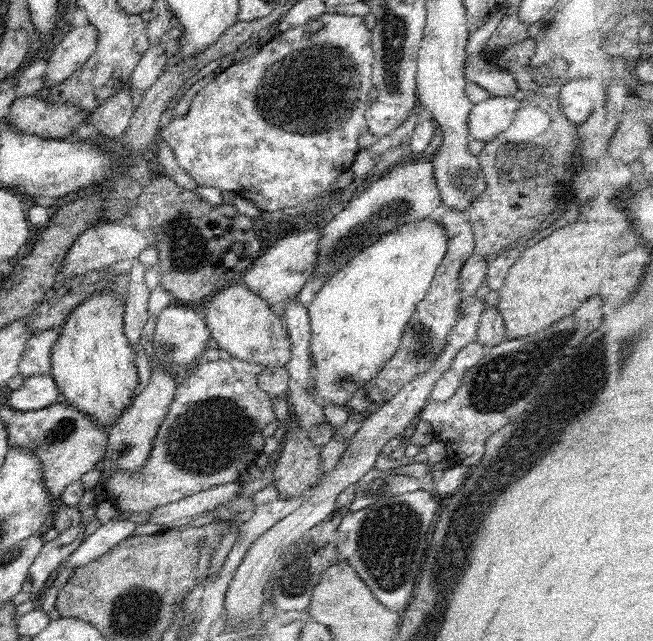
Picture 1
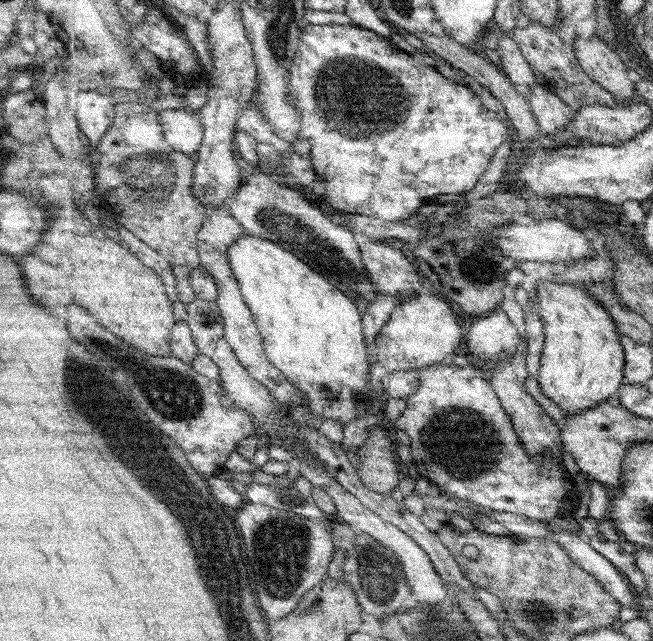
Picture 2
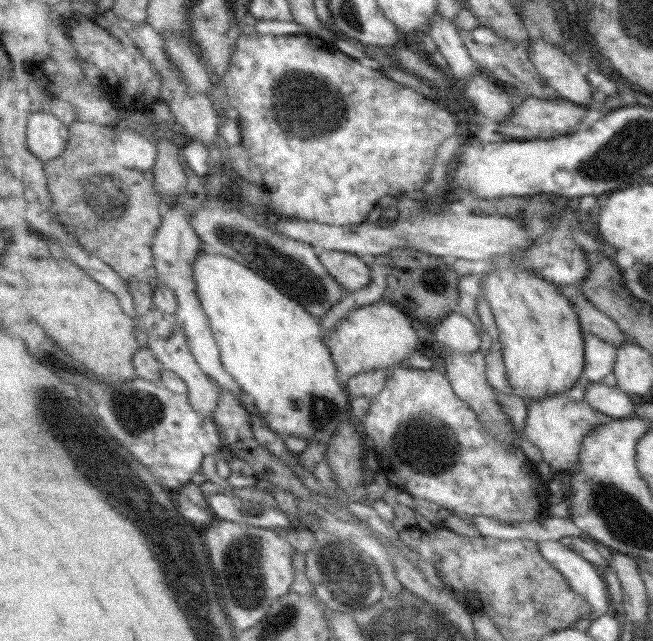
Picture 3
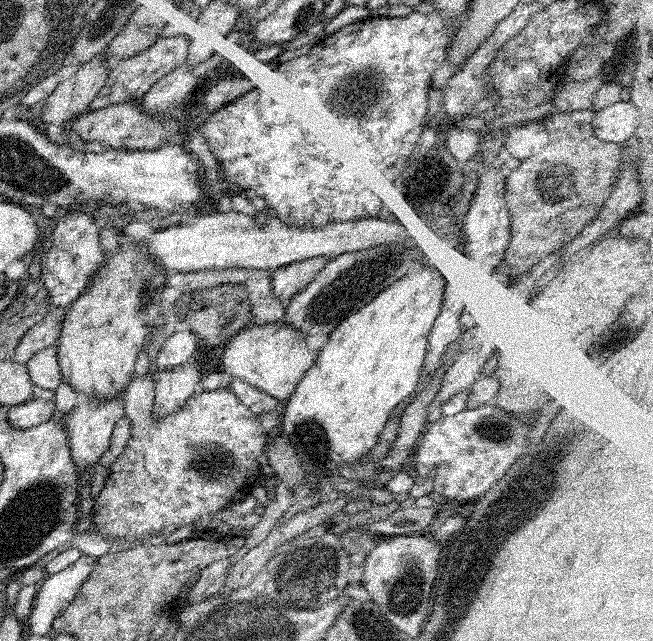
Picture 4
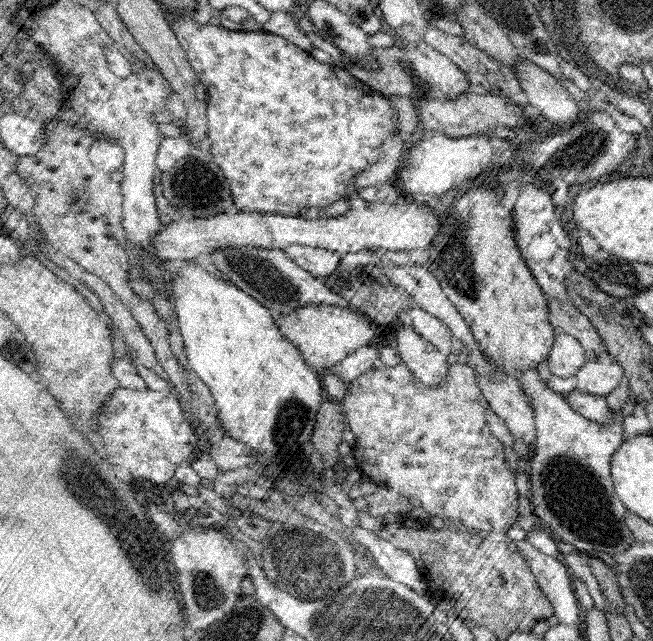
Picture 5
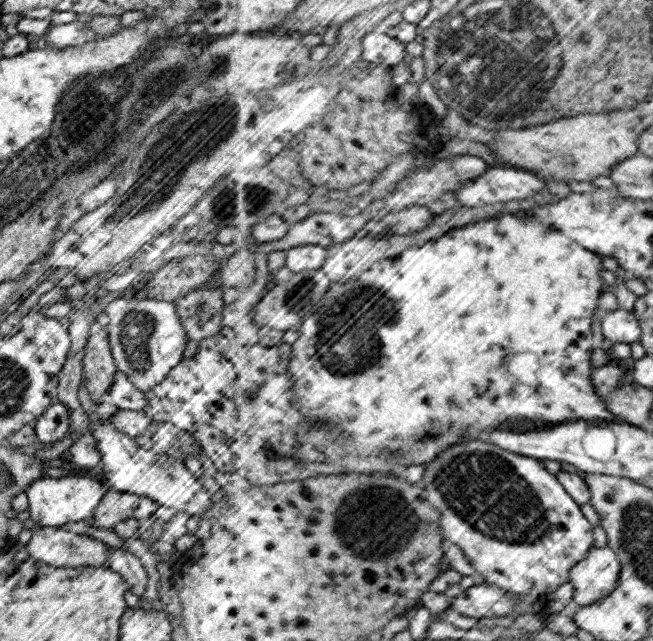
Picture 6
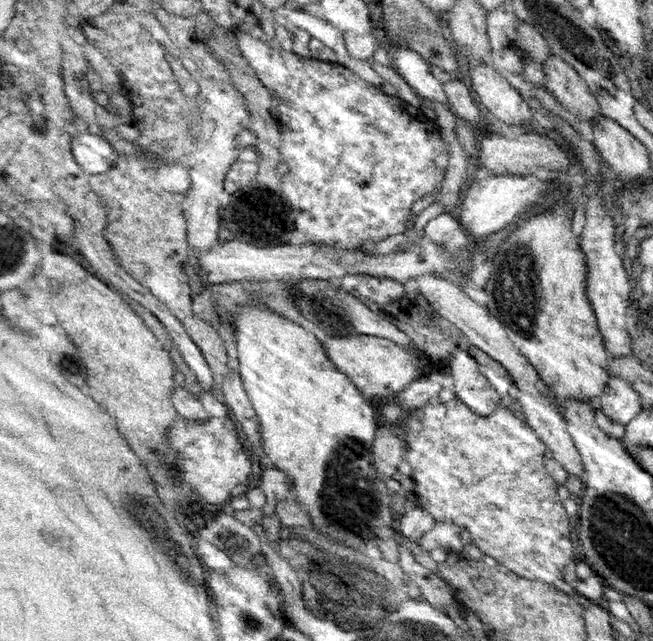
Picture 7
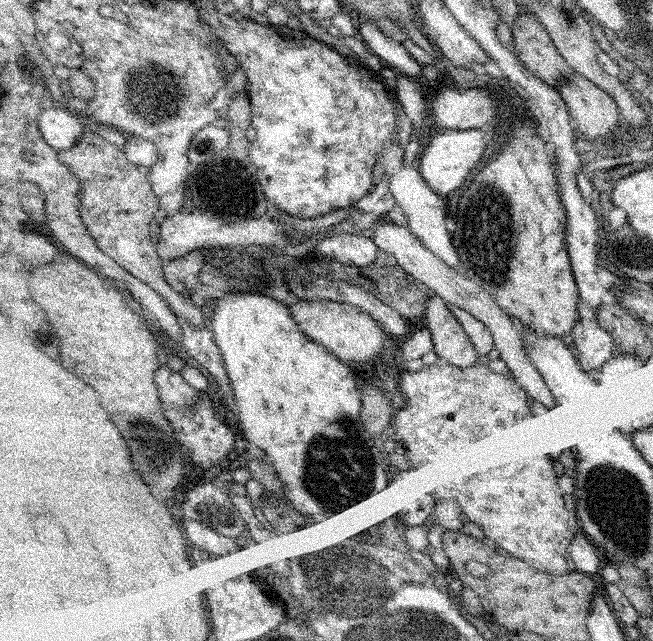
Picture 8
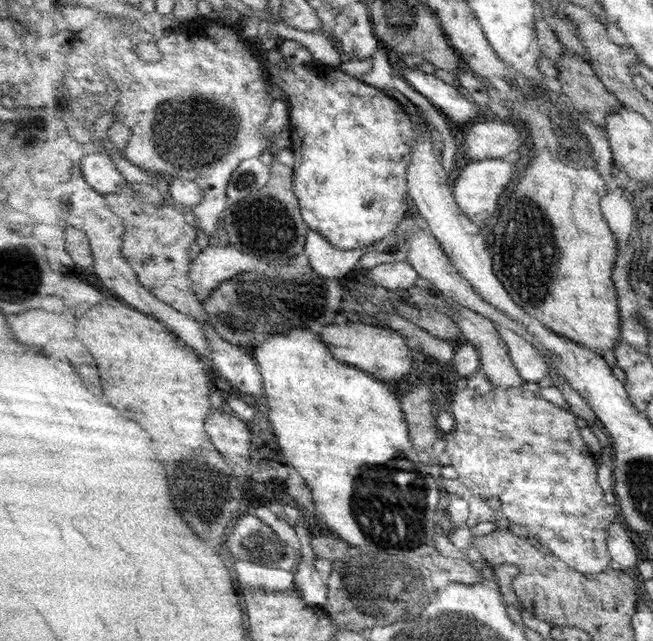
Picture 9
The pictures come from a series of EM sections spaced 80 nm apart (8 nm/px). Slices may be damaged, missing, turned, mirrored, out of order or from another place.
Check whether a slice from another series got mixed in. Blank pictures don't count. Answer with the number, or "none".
6

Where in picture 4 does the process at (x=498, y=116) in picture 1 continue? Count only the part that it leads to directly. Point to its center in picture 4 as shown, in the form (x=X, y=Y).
(x=526, y=139)

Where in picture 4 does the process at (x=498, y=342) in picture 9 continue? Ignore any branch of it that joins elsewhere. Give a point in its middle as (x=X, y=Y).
(x=170, y=388)

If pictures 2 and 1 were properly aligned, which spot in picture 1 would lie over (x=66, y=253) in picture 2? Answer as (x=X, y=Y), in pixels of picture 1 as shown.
(x=604, y=243)

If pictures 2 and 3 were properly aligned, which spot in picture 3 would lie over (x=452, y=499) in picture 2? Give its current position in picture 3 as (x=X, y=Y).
(x=418, y=502)

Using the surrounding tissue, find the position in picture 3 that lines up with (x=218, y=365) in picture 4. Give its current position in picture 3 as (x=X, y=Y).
(x=417, y=344)

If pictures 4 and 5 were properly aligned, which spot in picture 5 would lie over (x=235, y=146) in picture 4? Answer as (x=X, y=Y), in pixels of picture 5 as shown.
(x=378, y=135)

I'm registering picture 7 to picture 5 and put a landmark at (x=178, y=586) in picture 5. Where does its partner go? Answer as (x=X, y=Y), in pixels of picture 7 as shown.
(x=220, y=610)

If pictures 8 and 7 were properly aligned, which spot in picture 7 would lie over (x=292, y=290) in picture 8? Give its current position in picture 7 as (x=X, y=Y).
(x=317, y=320)

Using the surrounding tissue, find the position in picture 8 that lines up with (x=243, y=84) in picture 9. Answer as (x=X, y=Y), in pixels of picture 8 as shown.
(x=207, y=48)

